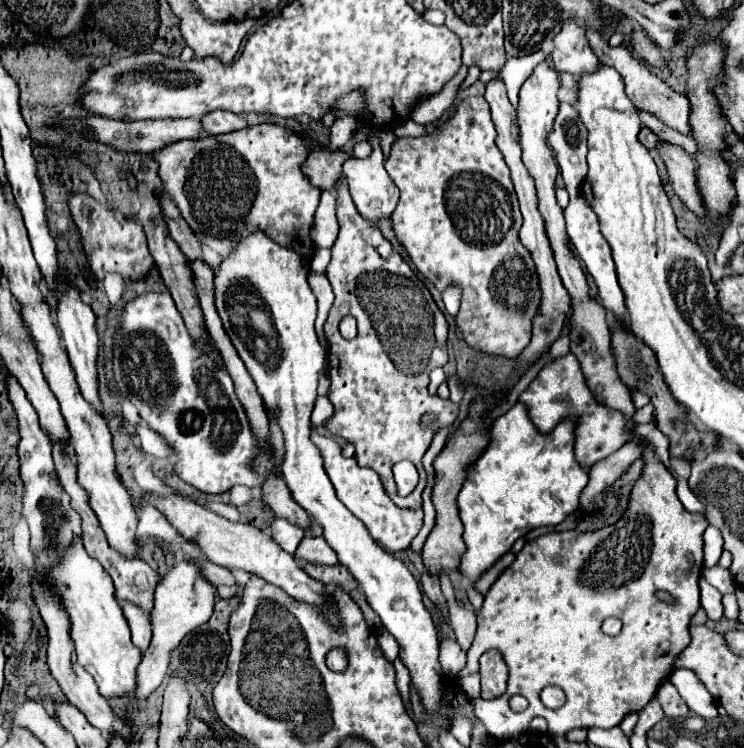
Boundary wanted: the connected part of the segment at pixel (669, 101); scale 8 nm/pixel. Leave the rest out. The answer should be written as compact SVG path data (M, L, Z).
M588 31L588 41L590 41L594 53L598 55L600 63L614 67L622 75L622 79L626 83L626 93L628 93L630 101L640 111L646 111L646 113L654 115L656 119L664 121L668 127L672 127L672 129L676 129L676 131L680 131L684 135L692 133L692 127L690 127L690 111L692 111L692 107L690 107L690 101L684 95L672 91L664 81L660 81L656 75L652 75L640 61L636 61L632 57L632 53L626 47L610 47L608 41L604 41L596 31Z

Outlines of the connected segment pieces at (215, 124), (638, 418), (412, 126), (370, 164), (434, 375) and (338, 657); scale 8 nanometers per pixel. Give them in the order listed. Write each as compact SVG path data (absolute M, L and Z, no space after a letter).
M210 111L200 121L202 121L204 131L210 135L220 135L220 133L228 133L228 131L246 127L246 121L232 111Z
M649 403L644 407L636 410L636 412L633 415L633 420L637 424L649 423L650 420L652 420L654 417L654 411L654 406L651 403Z
M411 118L394 127L392 131L398 138L406 136L418 137L427 134L425 127L415 123Z
M372 139L370 143L374 143L372 155L366 159L358 159L358 157L346 159L342 165L342 171L344 171L344 177L348 179L350 195L354 199L356 209L360 211L360 215L364 215L364 219L368 219L368 221L376 221L376 219L386 219L394 211L394 207L398 203L398 189L384 169L384 155L380 151L378 139Z
M442 368L434 369L430 374L428 390L431 394L437 392L438 387L446 380L446 375Z
M342 647L330 649L330 653L326 655L326 665L328 665L328 669L338 671L338 673L346 671L346 667L348 667L348 653L346 653L346 649L342 649Z

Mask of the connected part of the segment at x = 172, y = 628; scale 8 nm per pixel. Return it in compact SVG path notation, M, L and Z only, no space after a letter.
M180 561L176 563L158 583L154 591L154 607L150 611L150 621L152 621L152 643L148 651L142 655L142 661L136 669L136 689L134 689L134 701L126 707L126 723L132 729L138 729L134 723L134 713L140 709L140 703L154 693L154 689L162 683L166 669L168 669L168 659L172 649L184 639L186 633L196 629L198 625L204 625L214 609L216 601L216 589L200 575L200 569L192 561Z

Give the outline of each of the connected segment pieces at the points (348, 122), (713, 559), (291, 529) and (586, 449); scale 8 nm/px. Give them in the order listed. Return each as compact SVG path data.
M354 117L336 119L334 125L332 125L332 143L326 149L328 151L338 151L350 139L350 135L354 131L356 131L356 119Z
M709 525L703 534L704 558L703 567L709 568L717 564L723 552L723 539L716 527Z
M274 519L272 523L272 537L274 541L290 555L294 555L296 547L300 545L300 541L304 539L304 529L296 527L294 523L290 521L284 521L284 519Z
M572 353L546 363L540 369L540 373L536 375L536 379L528 385L528 389L518 397L518 401L522 405L526 405L530 421L536 425L536 429L542 435L548 435L560 421L574 419L574 423L576 423L576 427L574 427L574 453L576 453L576 461L580 463L582 469L588 469L596 461L610 457L624 443L630 441L626 417L620 411L600 405L594 399L592 391L586 385L586 377L582 375L580 363Z

